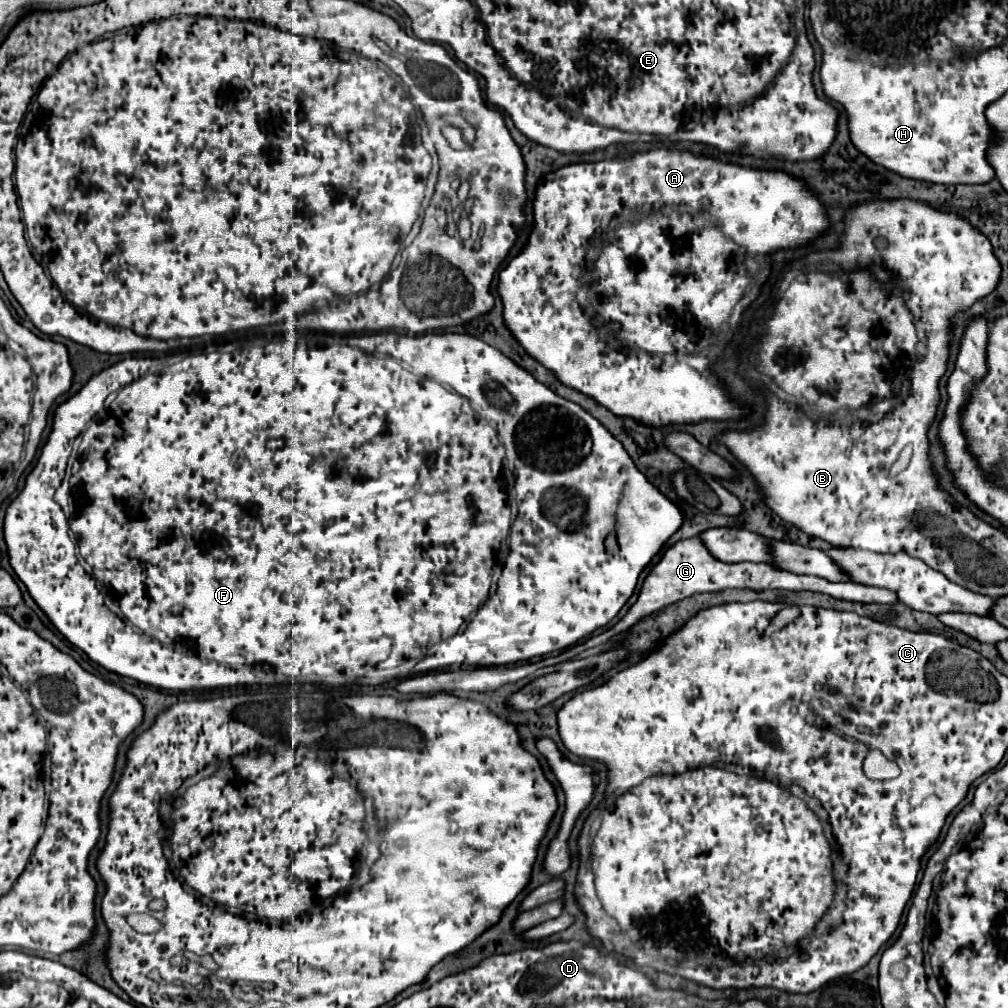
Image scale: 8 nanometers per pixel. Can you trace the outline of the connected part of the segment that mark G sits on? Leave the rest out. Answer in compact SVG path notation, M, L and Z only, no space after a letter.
M692 537L692 539L682 539L682 541L676 541L674 545L670 545L666 551L664 551L664 555L660 557L660 561L652 567L652 571L648 573L648 577L644 579L644 583L642 583L642 589L640 589L640 595L638 595L638 601L628 609L628 613L624 615L624 619L620 619L614 626L605 630L600 635L592 636L586 639L585 641L579 642L575 644L575 649L568 650L577 650L577 655L582 651L597 647L601 644L606 643L608 640L617 636L618 633L622 633L622 631L626 631L630 625L634 625L638 619L642 619L642 617L646 617L646 615L650 615L650 613L654 613L654 611L658 611L658 609L662 609L662 607L666 607L666 605L670 605L670 603L676 603L676 601L680 601L680 599L684 599L684 597L690 597L690 595L696 595L696 593L716 593L716 591L724 591L724 589L754 589L754 591L762 591L762 589L788 589L788 591L818 591L818 593L826 593L826 595L830 595L830 597L836 597L836 599L844 599L844 601L860 601L860 603L898 603L896 601L896 597L892 597L892 593L888 593L888 589L872 589L872 587L868 587L868 585L856 585L856 583L832 583L832 581L828 581L828 579L822 579L822 577L812 577L812 575L798 575L798 573L788 573L788 571L784 571L784 569L774 569L772 565L768 565L768 563L748 563L748 561L744 561L744 563L722 563L722 561L716 561L710 553L708 553L708 549L704 549L704 545L700 545L700 539L698 537Z

